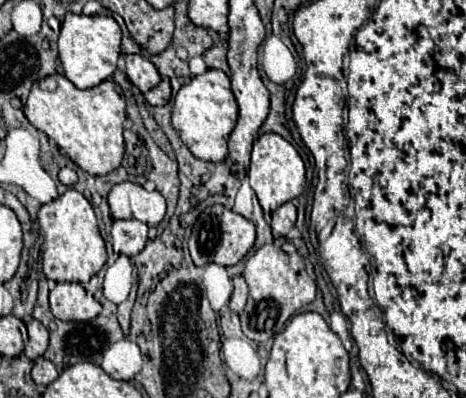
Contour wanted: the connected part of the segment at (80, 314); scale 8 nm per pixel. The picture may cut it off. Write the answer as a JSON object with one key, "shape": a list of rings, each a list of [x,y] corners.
{"shape":[[[56,283],[50,291],[50,309],[60,321],[90,321],[102,311],[102,305],[80,283]]]}

